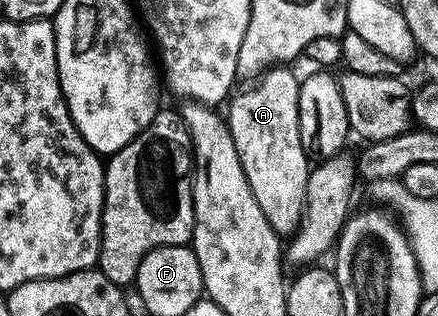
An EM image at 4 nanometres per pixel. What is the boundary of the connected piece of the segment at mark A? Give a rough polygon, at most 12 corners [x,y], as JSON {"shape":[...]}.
{"shape":[[273,68],[226,121],[262,216],[292,236],[310,155],[300,82]]}

